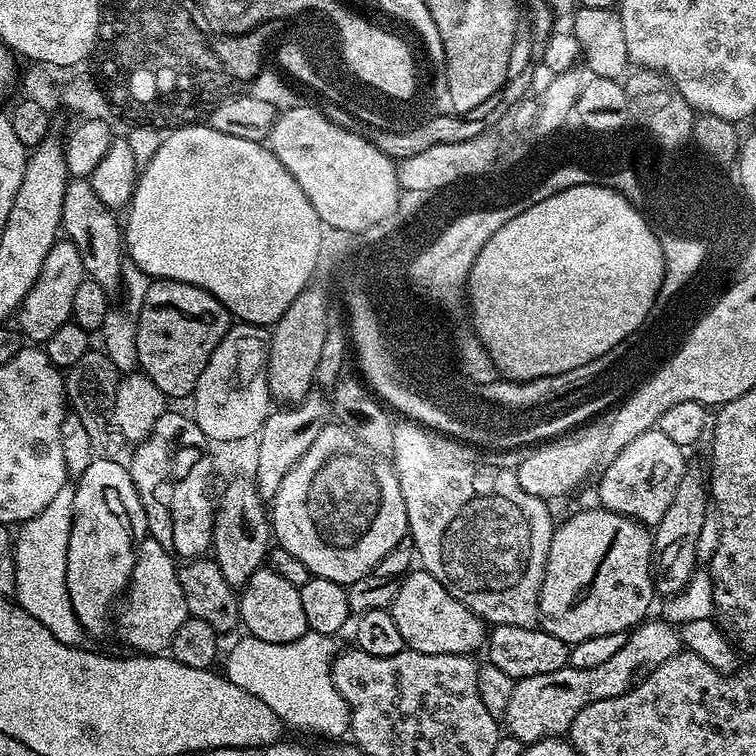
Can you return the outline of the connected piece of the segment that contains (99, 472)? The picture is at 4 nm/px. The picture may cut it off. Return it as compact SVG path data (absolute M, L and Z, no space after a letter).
M92 458L89 461L80 481L74 484L76 493L70 550L66 558L66 590L70 590L70 606L81 628L91 637L102 635L108 624L110 628L110 617L114 612L111 604L115 605L125 595L136 565L136 549L145 539L148 523L146 510L142 510L138 490L134 490L127 467L119 459Z

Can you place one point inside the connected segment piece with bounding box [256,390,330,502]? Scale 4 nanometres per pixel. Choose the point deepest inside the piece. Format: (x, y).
(286, 434)

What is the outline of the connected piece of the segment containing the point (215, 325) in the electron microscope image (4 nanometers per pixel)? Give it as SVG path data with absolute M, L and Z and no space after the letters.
M153 279L146 290L146 298L142 302L140 321L136 323L136 349L138 350L138 368L145 376L162 390L166 398L172 396L176 400L191 397L196 391L196 383L206 366L213 350L224 341L224 335L233 327L234 317L231 312L218 302L206 290L186 282Z

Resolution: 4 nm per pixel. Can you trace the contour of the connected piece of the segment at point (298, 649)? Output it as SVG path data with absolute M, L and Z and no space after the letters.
M306 631L302 638L294 642L279 644L262 642L262 638L257 636L241 636L241 640L229 650L222 667L223 675L234 682L234 686L242 686L242 690L254 694L254 698L262 698L262 702L266 702L266 706L270 706L270 710L274 710L274 714L278 714L280 721L289 729L302 728L310 732L321 732L324 736L340 736L349 731L348 704L332 681L332 661L338 652L335 644L337 641L333 637Z

